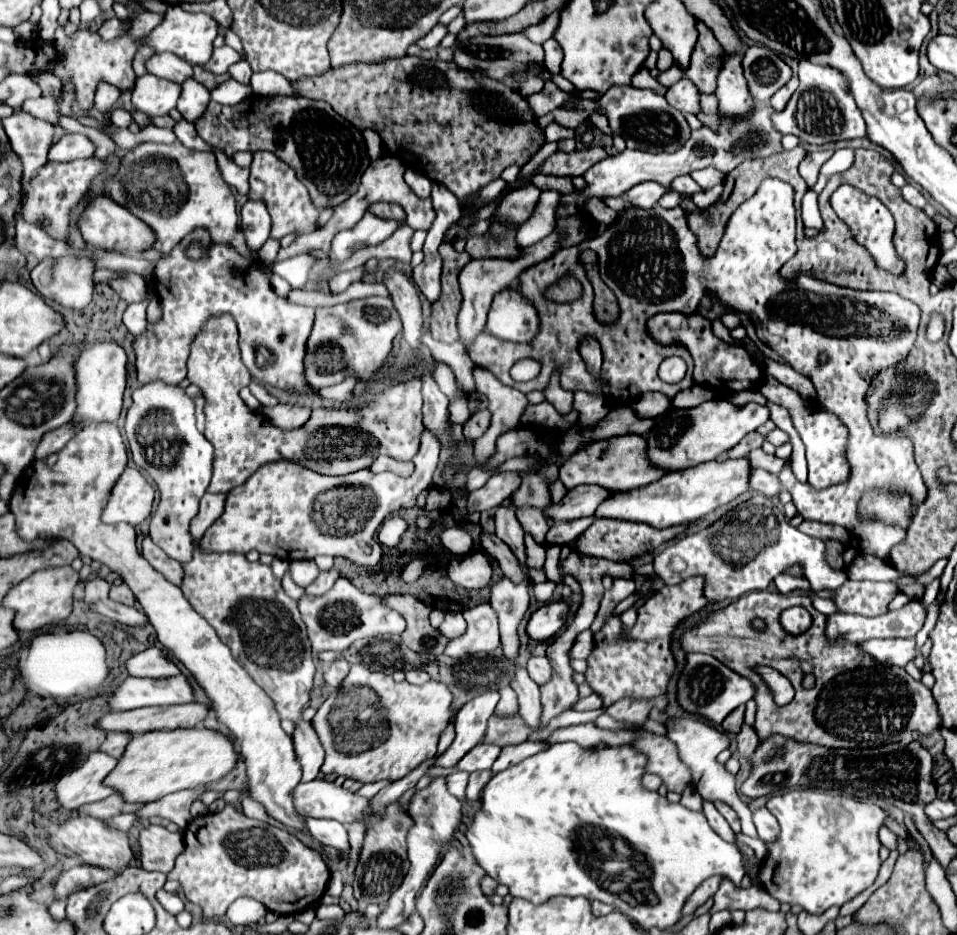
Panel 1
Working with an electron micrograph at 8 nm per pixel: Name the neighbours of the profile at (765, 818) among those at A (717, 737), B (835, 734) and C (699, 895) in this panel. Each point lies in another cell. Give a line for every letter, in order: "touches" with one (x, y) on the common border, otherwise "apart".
A: touches (754, 825)
B: apart
C: apart

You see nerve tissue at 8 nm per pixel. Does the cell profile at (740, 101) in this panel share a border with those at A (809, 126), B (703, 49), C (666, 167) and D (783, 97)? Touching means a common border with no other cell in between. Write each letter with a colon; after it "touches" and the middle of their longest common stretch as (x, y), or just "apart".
A: apart
B: touches (717, 72)
C: touches (738, 118)
D: apart

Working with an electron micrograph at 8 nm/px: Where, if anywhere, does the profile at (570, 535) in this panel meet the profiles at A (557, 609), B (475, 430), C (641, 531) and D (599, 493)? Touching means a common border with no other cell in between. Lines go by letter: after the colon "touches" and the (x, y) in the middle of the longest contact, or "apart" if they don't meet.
A: apart
B: apart
C: touches (583, 531)
D: touches (573, 519)

